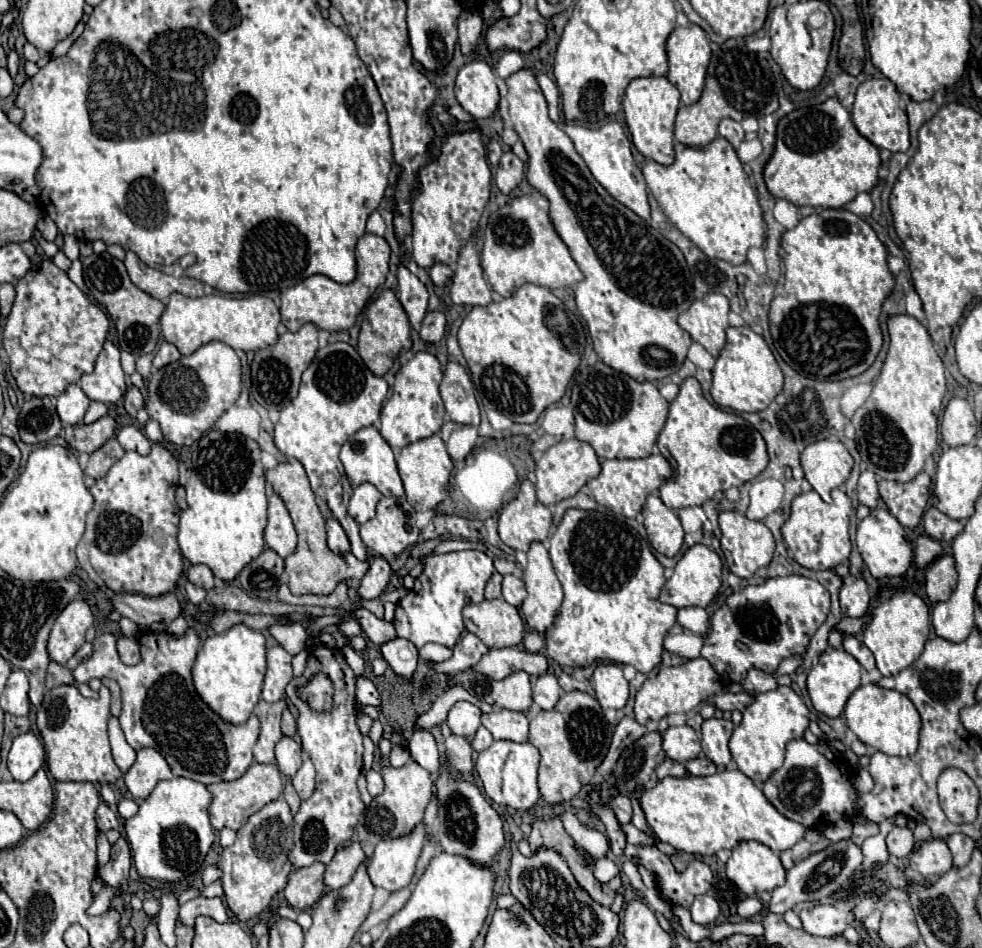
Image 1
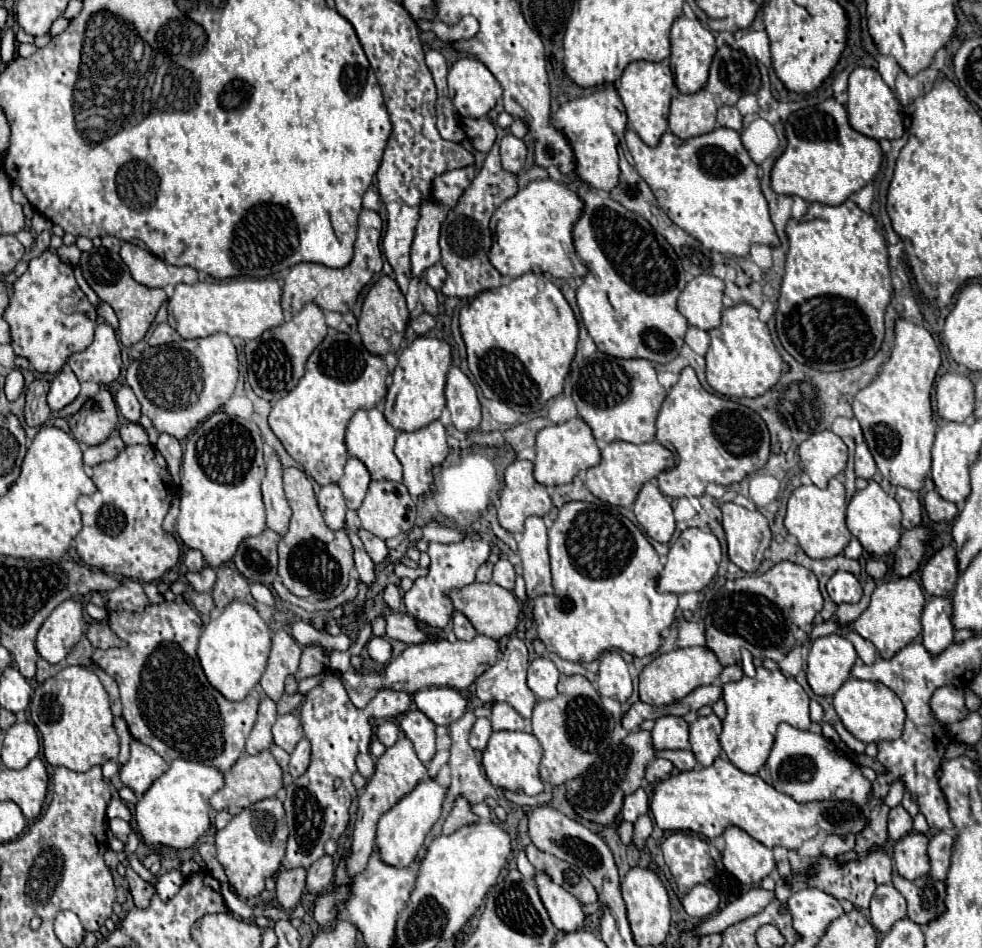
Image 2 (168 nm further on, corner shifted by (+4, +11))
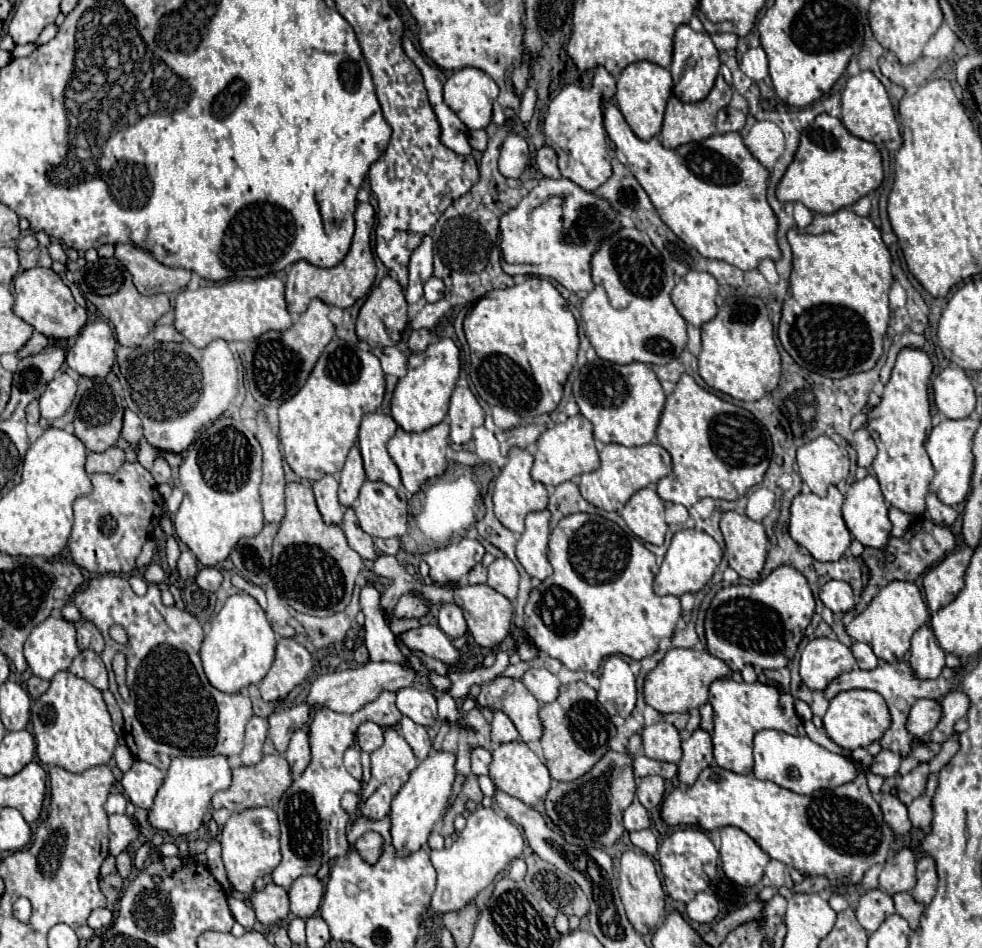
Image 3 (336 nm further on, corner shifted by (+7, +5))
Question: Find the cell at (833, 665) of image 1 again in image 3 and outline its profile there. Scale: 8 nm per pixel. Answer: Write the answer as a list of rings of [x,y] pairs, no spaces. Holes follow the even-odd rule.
[[[820,637],[806,645],[800,659],[800,677],[810,691],[824,691],[836,675],[852,671],[856,659],[850,647],[842,645],[838,639]]]

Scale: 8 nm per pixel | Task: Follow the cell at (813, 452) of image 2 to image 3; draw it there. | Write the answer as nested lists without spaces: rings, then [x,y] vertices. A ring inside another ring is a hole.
[[[818,437],[798,449],[798,467],[810,491],[824,497],[828,485],[836,485],[848,477],[850,459],[848,451],[830,437]]]

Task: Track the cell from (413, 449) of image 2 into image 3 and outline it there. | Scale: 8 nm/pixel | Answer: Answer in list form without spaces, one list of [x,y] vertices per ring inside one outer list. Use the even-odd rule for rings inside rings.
[[[444,421],[422,431],[422,433],[406,433],[402,429],[396,431],[396,435],[388,443],[388,453],[394,459],[396,467],[400,469],[402,485],[406,487],[408,493],[414,495],[422,487],[422,483],[444,473],[444,469],[446,469],[446,447],[448,447],[448,423],[444,423]]]

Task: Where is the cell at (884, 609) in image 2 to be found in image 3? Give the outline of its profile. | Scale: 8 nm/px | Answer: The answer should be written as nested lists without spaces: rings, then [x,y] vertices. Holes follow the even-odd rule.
[[[892,581],[882,587],[876,597],[868,603],[868,607],[846,625],[846,633],[856,641],[868,643],[880,661],[890,663],[902,659],[908,653],[914,631],[920,629],[920,625],[924,625],[926,621],[928,609],[920,589],[908,581]]]

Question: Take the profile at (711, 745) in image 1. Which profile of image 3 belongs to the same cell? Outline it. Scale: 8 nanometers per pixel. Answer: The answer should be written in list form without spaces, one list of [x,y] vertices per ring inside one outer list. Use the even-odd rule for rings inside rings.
[[[696,729],[682,743],[682,759],[678,763],[678,779],[686,785],[694,785],[700,771],[714,761],[712,755],[712,735],[704,729]]]

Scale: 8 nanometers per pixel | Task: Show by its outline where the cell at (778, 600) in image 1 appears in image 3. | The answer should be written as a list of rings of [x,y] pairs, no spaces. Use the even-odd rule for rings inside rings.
[[[782,565],[774,569],[766,579],[756,581],[752,585],[730,585],[716,593],[712,599],[706,619],[704,619],[704,631],[706,631],[706,647],[708,651],[722,659],[732,671],[742,671],[746,663],[752,663],[758,671],[766,669],[782,669],[788,665],[788,661],[794,657],[798,643],[804,637],[806,627],[810,625],[810,619],[814,615],[814,595],[810,591],[808,581],[800,571],[794,567]]]

